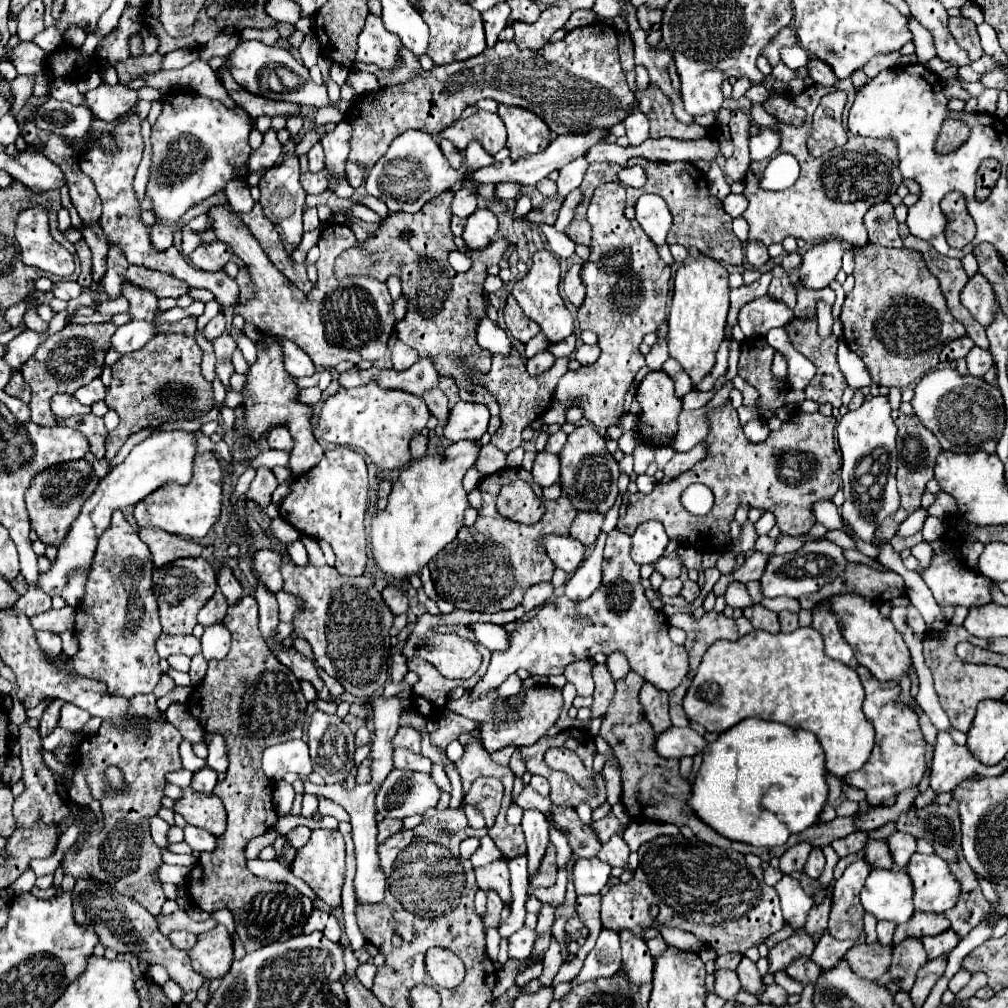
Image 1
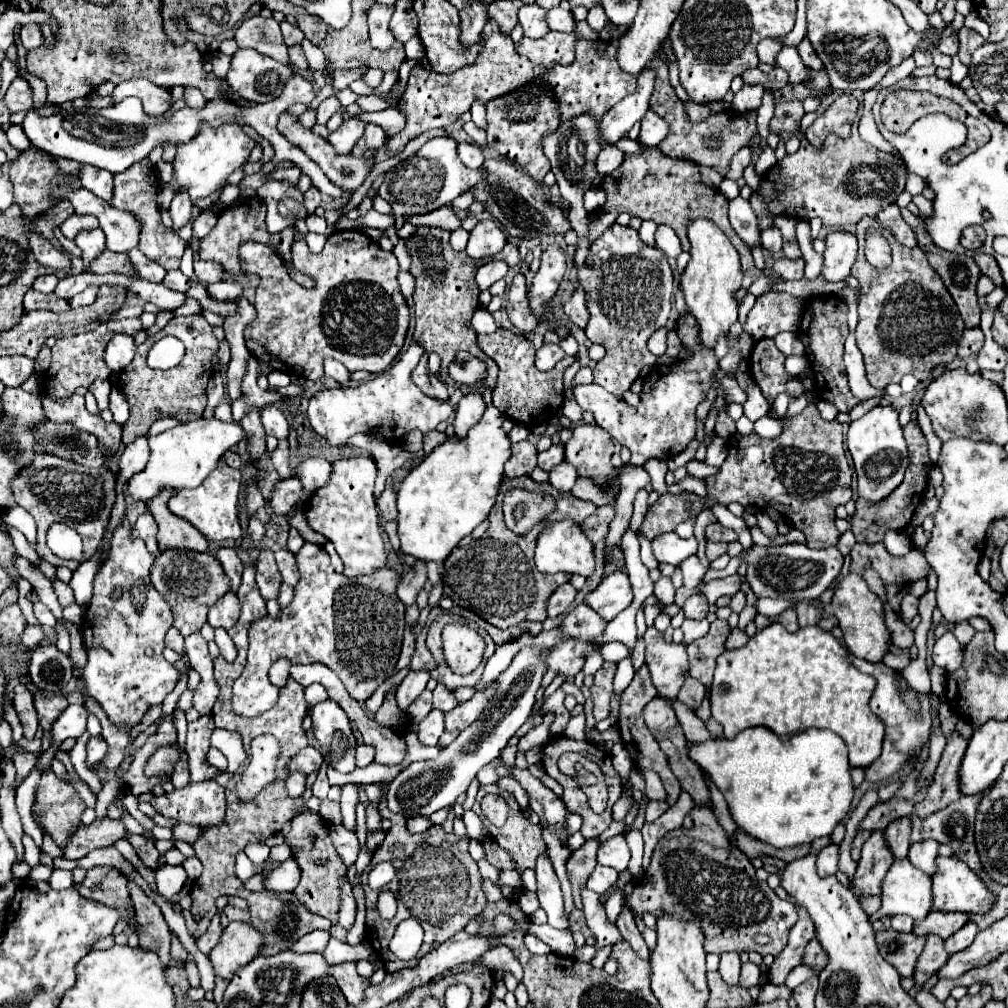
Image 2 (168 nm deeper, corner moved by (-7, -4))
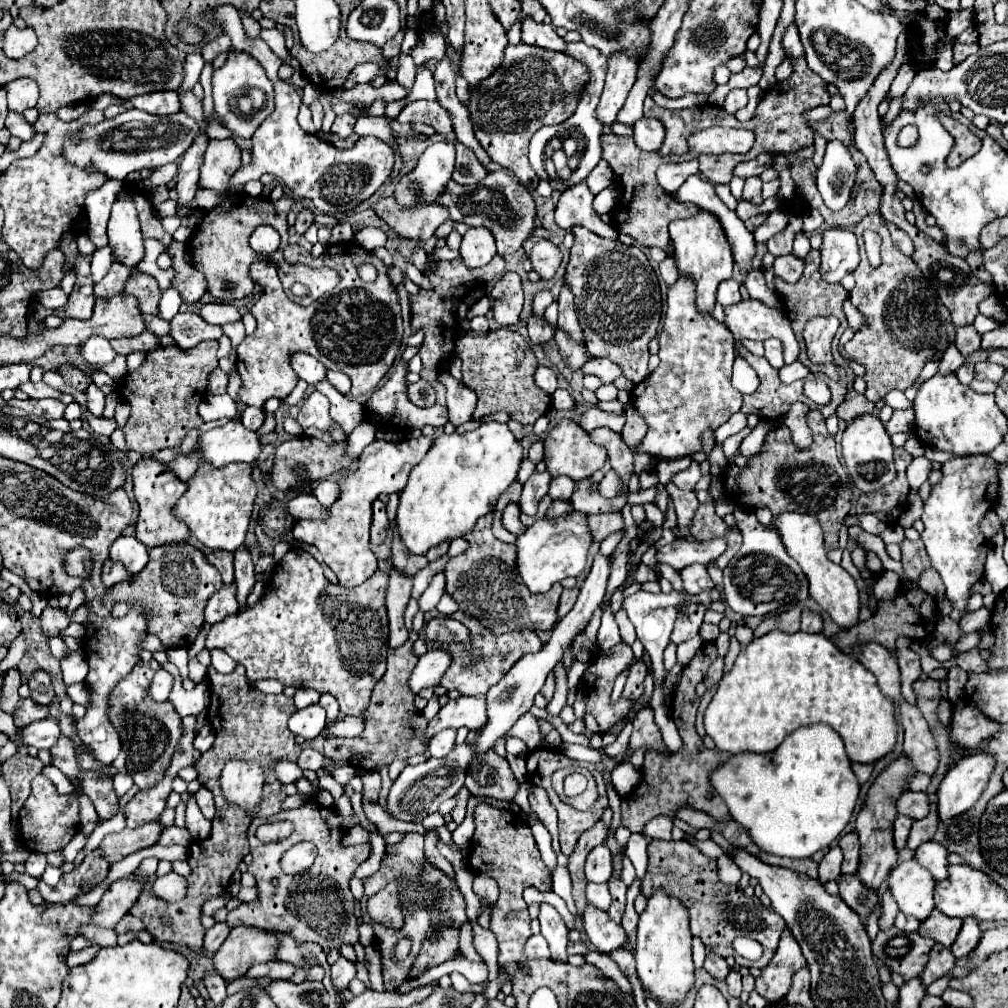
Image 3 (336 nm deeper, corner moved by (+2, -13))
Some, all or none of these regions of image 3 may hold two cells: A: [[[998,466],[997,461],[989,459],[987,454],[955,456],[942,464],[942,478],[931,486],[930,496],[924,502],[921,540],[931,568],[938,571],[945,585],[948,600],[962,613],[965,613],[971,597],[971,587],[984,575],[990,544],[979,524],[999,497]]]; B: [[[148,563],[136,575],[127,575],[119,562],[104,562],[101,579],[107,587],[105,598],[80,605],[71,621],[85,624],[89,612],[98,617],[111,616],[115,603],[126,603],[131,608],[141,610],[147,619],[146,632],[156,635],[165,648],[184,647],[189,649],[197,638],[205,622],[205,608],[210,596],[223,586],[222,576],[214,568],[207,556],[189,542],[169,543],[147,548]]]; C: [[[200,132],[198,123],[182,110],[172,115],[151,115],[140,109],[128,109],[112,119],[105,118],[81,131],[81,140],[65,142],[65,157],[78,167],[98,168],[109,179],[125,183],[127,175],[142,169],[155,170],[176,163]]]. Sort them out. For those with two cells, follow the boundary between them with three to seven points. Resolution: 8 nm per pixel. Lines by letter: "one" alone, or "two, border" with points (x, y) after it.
A: one
B: two, border (133, 575), (129, 580), (117, 582), (107, 588)
C: one

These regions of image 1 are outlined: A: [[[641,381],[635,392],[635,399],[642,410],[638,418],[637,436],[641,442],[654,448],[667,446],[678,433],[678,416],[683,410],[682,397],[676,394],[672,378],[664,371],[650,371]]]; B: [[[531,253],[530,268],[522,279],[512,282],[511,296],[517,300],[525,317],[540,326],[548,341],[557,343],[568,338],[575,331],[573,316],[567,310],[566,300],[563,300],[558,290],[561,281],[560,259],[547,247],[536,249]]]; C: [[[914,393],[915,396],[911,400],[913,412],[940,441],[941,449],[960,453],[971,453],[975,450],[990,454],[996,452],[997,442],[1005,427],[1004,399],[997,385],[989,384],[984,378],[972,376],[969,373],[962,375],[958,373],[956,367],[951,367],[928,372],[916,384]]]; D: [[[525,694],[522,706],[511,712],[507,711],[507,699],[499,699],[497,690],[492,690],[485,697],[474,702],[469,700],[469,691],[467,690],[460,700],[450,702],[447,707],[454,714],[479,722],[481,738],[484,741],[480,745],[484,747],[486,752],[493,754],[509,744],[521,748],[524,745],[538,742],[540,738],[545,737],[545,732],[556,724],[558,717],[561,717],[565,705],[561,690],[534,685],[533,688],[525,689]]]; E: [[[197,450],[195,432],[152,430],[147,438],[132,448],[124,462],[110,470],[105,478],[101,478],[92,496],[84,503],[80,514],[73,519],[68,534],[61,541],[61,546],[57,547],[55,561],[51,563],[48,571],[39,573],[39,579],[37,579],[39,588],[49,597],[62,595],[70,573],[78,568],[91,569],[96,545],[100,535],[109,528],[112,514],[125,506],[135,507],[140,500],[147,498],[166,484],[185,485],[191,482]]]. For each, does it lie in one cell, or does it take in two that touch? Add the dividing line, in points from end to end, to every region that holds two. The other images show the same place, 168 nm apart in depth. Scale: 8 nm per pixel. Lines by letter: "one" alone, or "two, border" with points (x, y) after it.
A: one
B: one
C: one
D: one
E: one

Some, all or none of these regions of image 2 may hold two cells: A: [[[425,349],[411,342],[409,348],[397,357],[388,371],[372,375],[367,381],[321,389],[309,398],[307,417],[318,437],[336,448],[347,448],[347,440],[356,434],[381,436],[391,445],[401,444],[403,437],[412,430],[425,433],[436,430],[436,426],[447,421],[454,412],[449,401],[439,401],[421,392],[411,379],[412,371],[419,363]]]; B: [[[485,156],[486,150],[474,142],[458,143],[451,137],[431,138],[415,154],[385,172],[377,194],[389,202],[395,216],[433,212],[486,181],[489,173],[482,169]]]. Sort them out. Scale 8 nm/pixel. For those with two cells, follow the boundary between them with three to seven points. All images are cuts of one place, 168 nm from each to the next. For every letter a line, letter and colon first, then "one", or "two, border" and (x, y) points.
A: one
B: two, border (458, 143), (456, 154), (460, 161), (470, 168), (481, 169)

